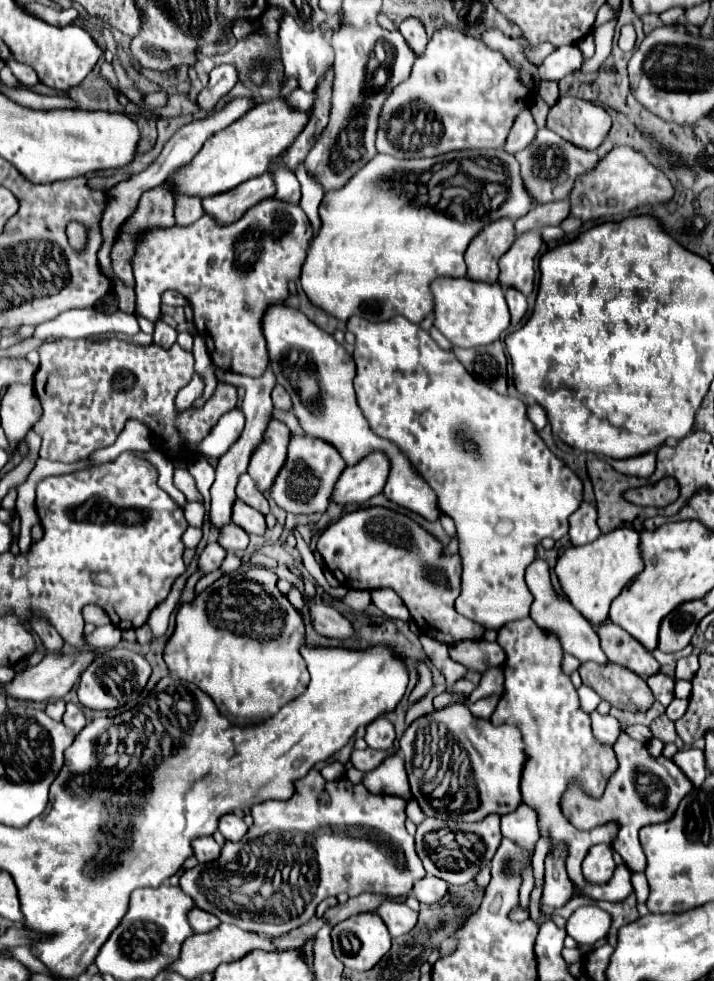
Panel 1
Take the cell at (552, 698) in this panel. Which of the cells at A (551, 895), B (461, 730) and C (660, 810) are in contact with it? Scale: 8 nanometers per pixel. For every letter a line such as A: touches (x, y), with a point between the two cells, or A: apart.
A: touches (564, 861)
B: touches (523, 746)
C: touches (589, 829)

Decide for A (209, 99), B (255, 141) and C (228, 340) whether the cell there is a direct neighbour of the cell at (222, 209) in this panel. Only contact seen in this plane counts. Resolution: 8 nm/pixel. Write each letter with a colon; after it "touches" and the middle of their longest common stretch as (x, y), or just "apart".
A: apart
B: touches (236, 186)
C: touches (242, 214)

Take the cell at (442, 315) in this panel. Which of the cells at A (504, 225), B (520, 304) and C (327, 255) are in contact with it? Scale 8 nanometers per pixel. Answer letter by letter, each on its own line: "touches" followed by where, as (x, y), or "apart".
A: touches (480, 281)
B: touches (507, 308)
C: touches (438, 278)

